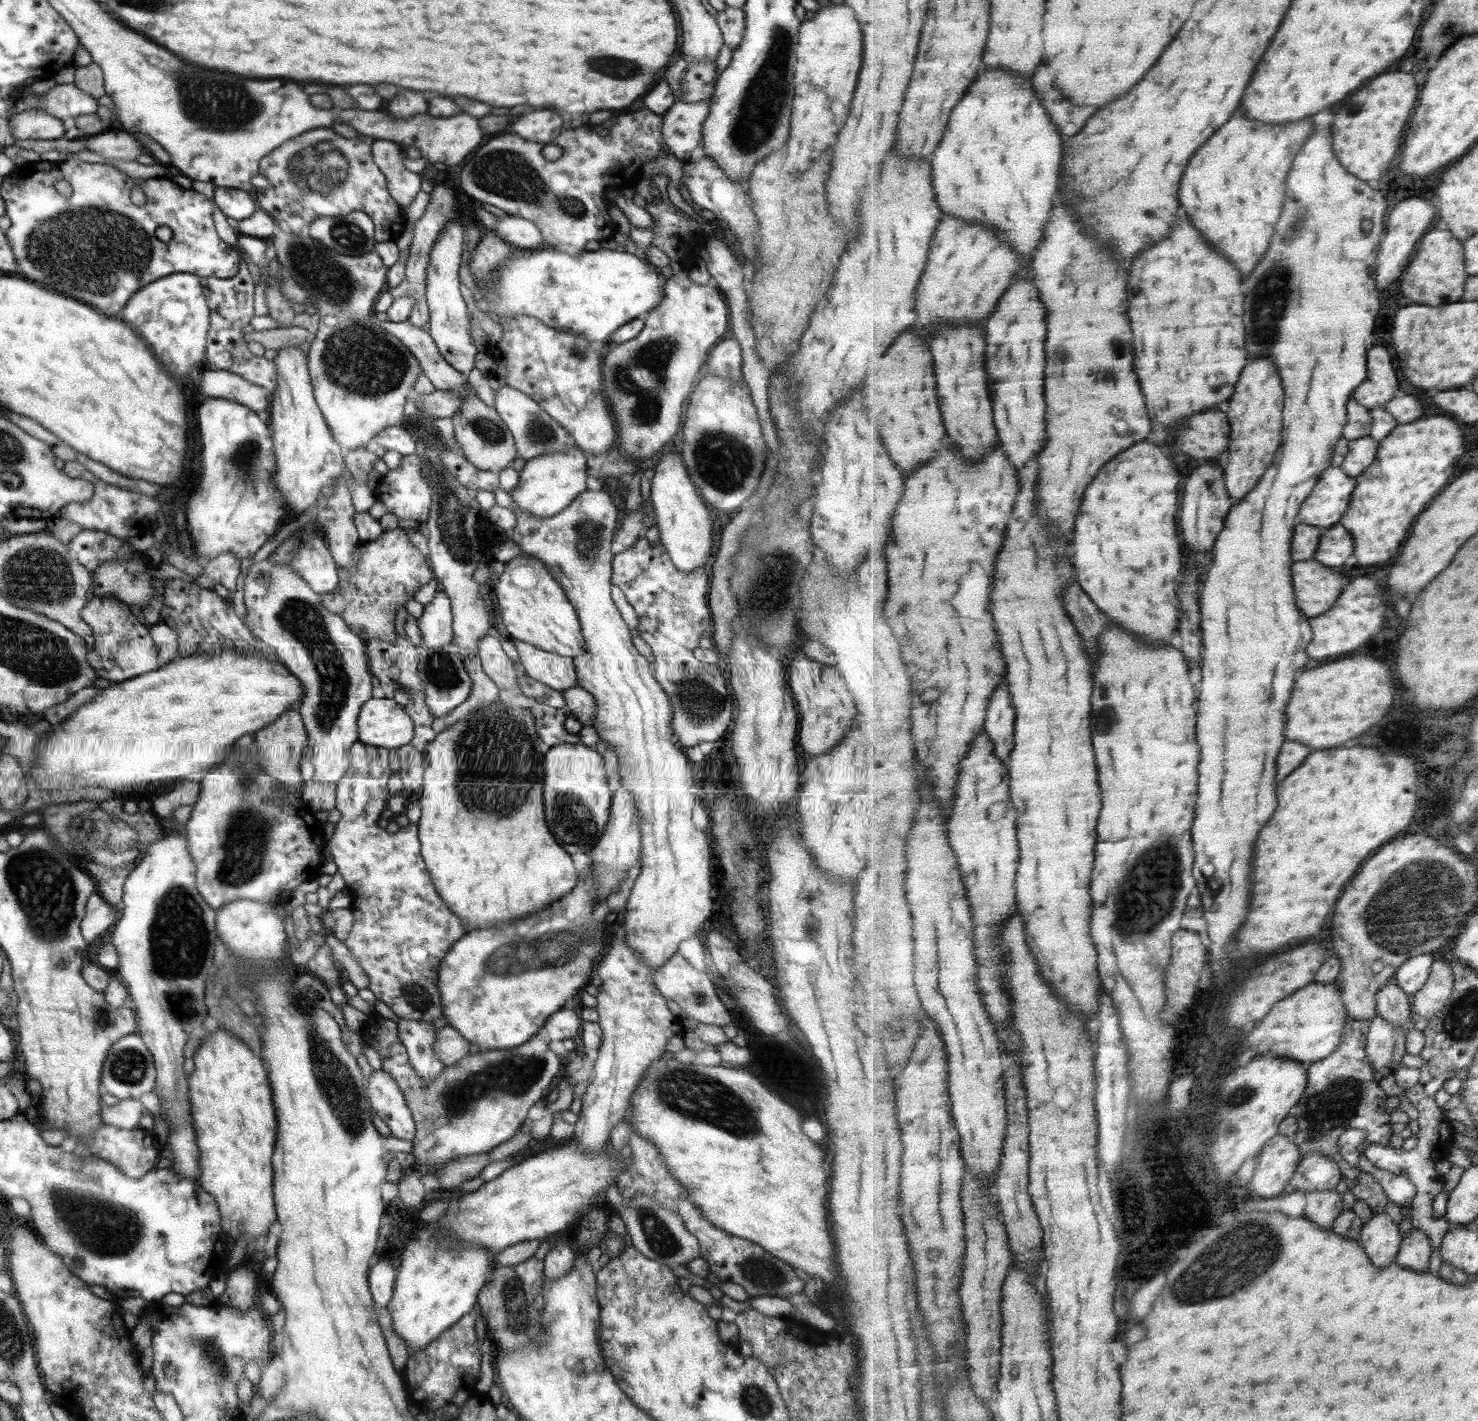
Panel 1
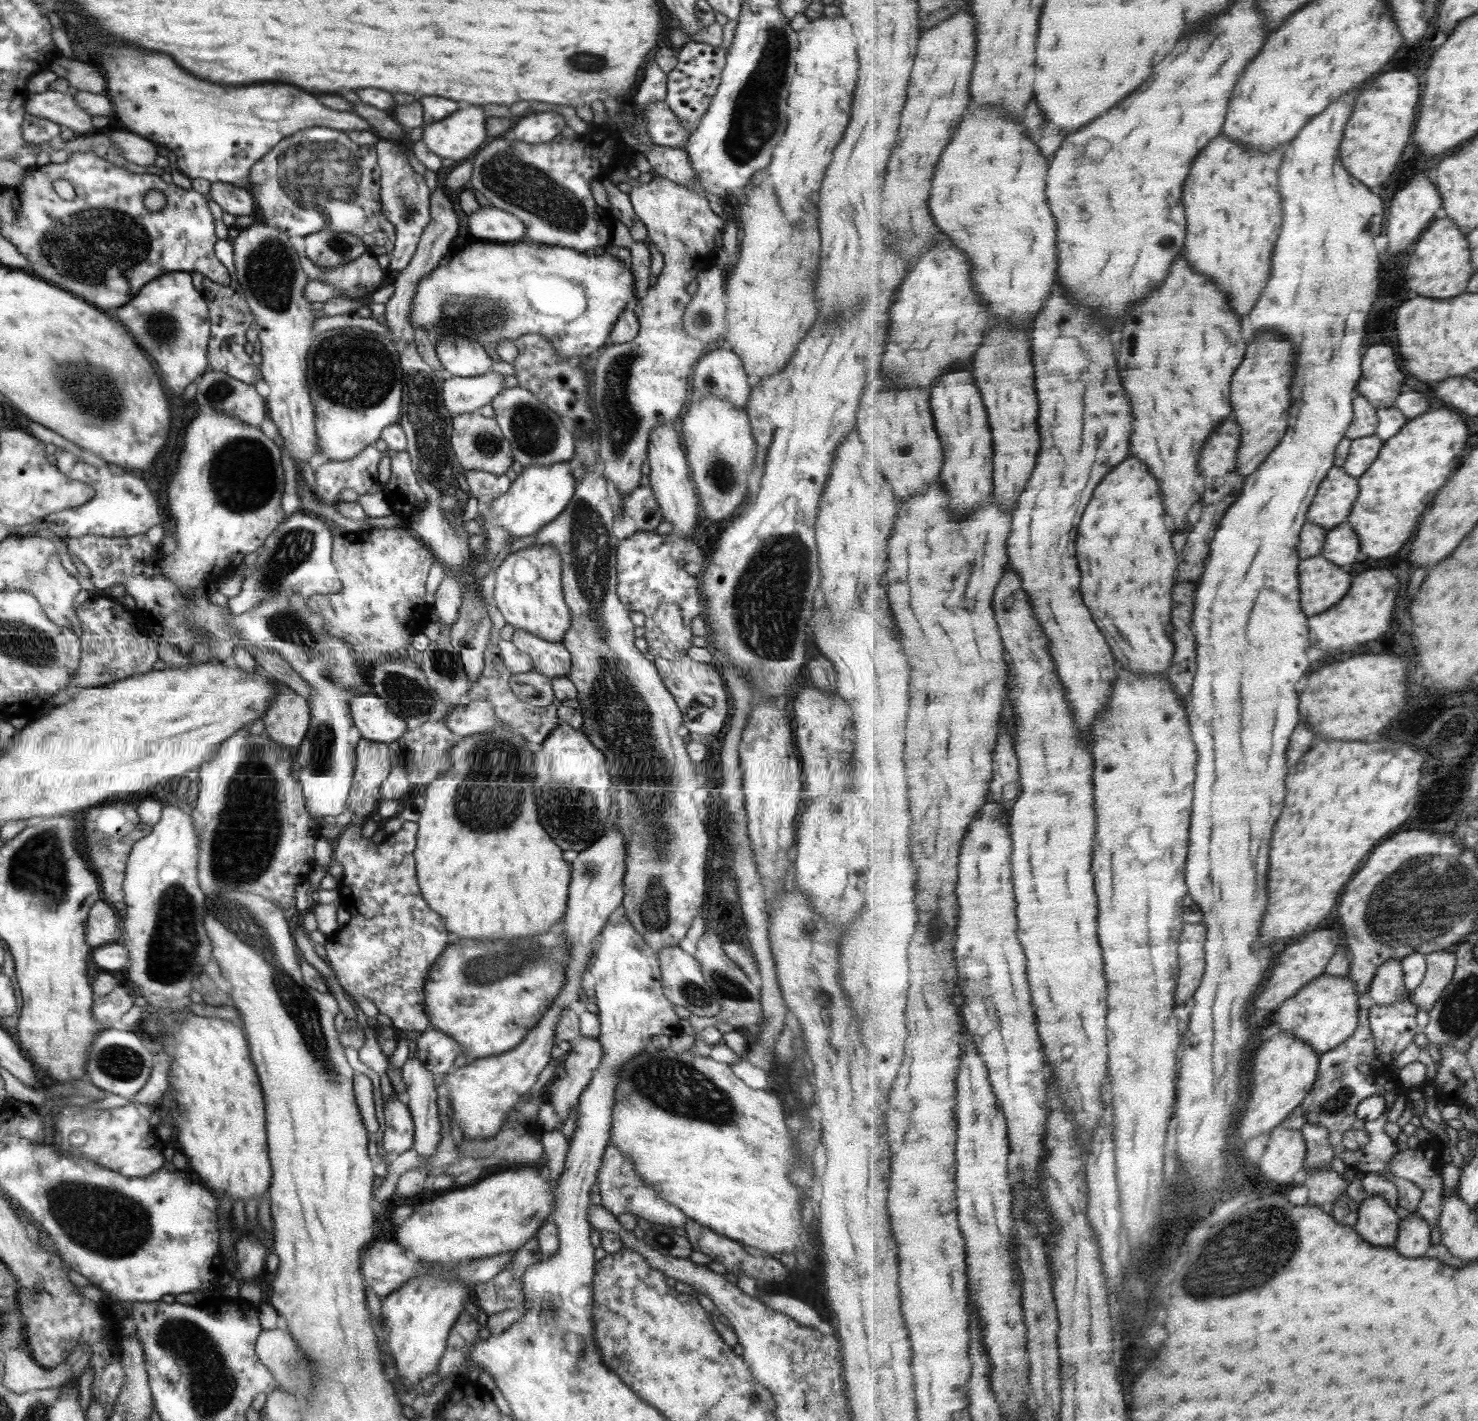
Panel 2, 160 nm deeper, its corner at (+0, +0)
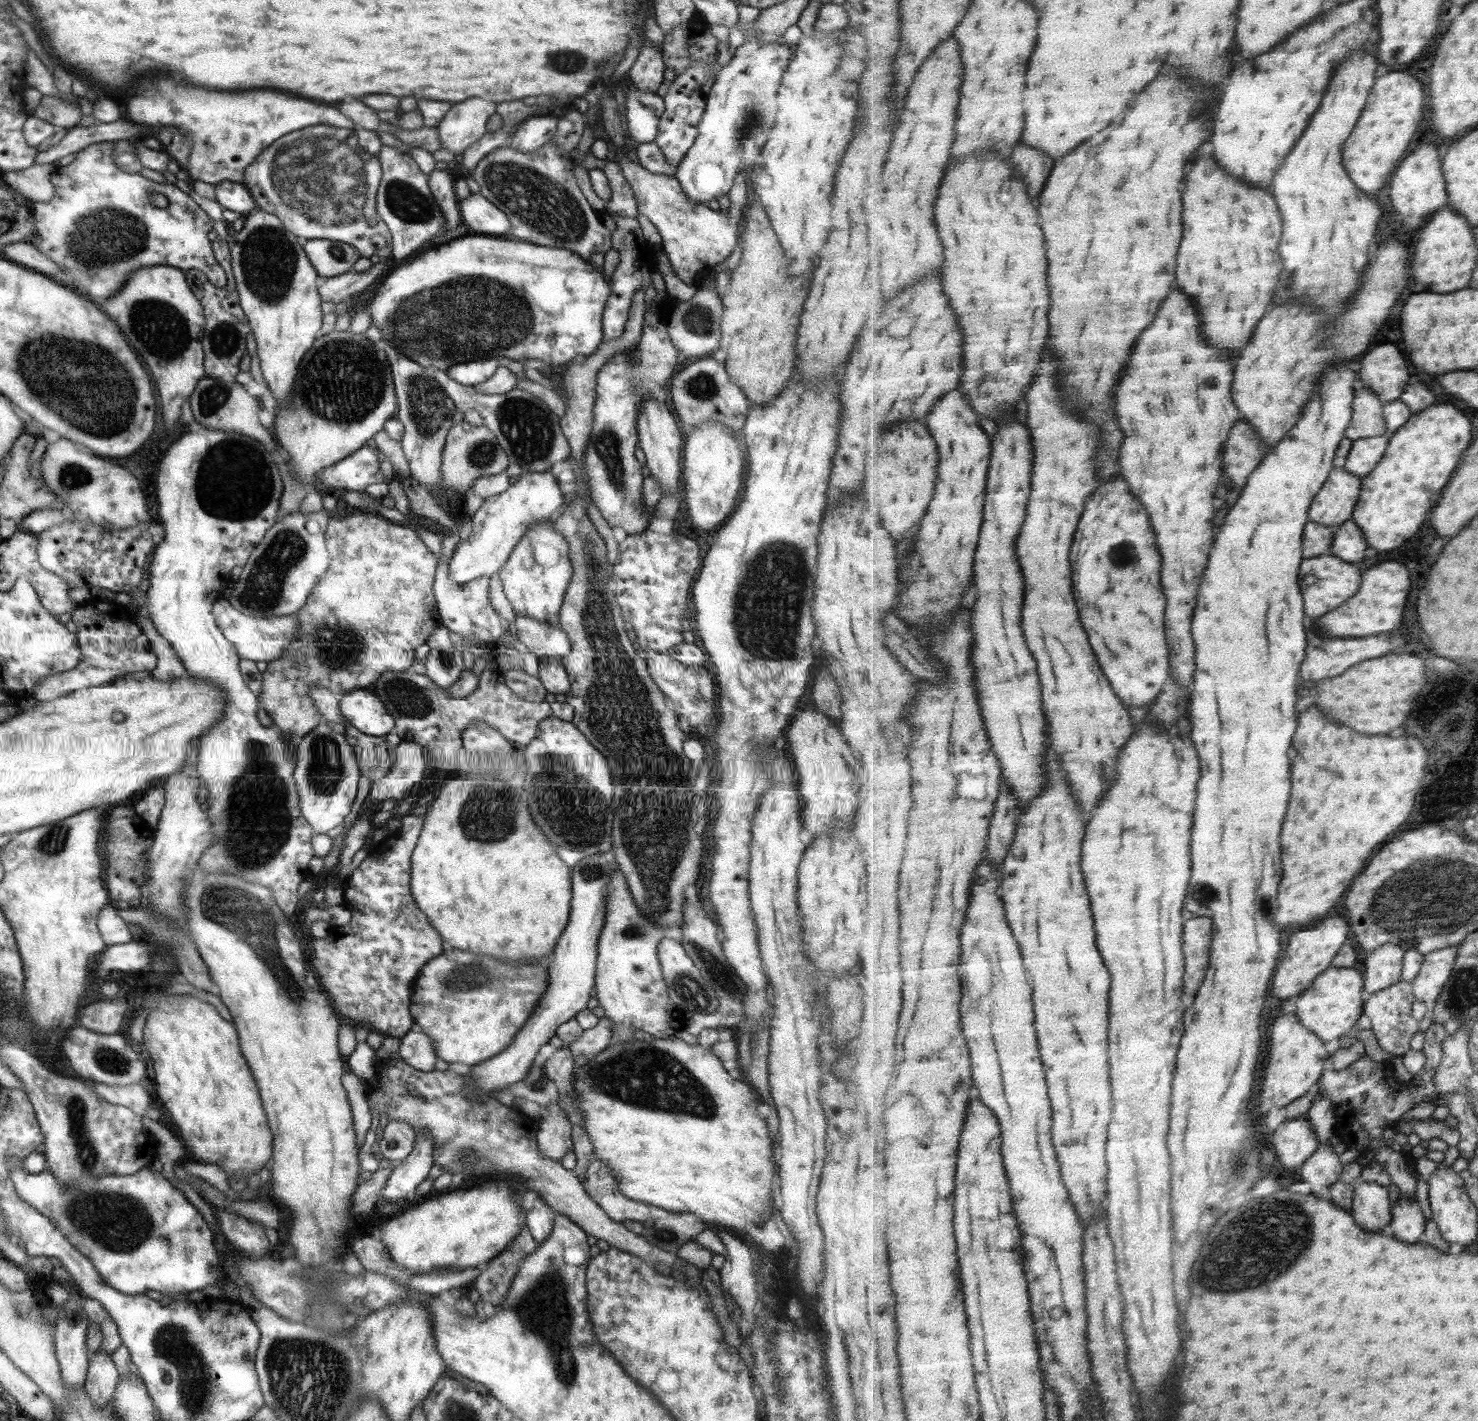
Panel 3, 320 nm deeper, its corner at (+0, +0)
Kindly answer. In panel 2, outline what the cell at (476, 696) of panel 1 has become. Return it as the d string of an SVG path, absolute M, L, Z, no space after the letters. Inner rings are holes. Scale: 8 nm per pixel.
M485 700L458 706L447 716L448 728L460 738L490 732L499 724L500 720L495 717L493 706Z

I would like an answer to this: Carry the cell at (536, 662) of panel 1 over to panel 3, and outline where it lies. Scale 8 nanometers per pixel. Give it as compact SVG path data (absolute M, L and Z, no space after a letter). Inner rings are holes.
M517 615L512 624L516 637L538 658L558 659L571 652L571 640L560 624L552 626L544 621Z

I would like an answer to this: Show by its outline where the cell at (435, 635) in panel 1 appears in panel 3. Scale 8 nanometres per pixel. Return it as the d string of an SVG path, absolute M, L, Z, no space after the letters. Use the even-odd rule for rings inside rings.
M551 471L529 472L516 481L516 483L511 484L504 492L487 498L472 517L472 531L468 538L466 540L462 539L456 545L451 556L448 570L449 577L453 580L452 582L462 586L464 582L471 582L475 578L482 578L484 576L490 577L492 574L500 572L500 569L507 563L509 554L513 551L520 538L522 538L528 525L555 518L564 507L563 500L563 493Z

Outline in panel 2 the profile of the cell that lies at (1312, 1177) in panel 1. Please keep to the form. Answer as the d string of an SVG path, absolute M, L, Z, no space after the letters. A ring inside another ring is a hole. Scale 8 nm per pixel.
M1307 1123L1302 1132L1309 1146L1306 1172L1310 1169L1329 1169L1332 1160L1337 1156L1329 1128L1316 1123Z

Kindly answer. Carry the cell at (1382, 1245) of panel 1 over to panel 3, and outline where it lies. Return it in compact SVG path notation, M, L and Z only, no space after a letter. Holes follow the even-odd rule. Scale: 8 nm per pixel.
M1365 1180L1355 1186L1355 1191L1352 1213L1359 1225L1368 1231L1389 1231L1395 1214L1388 1187Z

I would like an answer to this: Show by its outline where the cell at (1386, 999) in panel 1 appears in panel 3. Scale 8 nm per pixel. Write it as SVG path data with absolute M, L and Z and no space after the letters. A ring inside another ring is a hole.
M1388 943L1374 952L1363 955L1362 968L1366 975L1366 990L1370 993L1389 989L1403 979L1407 950Z

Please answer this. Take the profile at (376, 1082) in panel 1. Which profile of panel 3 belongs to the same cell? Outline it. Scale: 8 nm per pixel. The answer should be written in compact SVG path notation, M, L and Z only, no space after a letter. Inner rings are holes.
M390 1120L378 1142L381 1158L388 1158L392 1164L401 1163L413 1150L417 1133L403 1120Z

